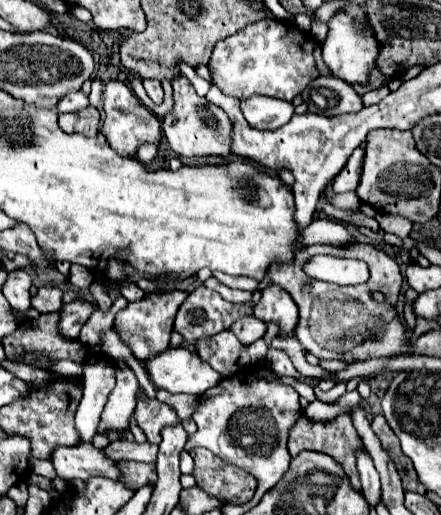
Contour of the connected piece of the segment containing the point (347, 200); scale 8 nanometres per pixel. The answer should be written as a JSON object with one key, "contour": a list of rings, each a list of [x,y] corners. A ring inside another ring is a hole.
{"contour":[[[332,180],[326,184],[322,194],[332,202],[332,206],[340,210],[360,210],[360,198],[354,192],[344,192],[344,194],[332,192]]]}

